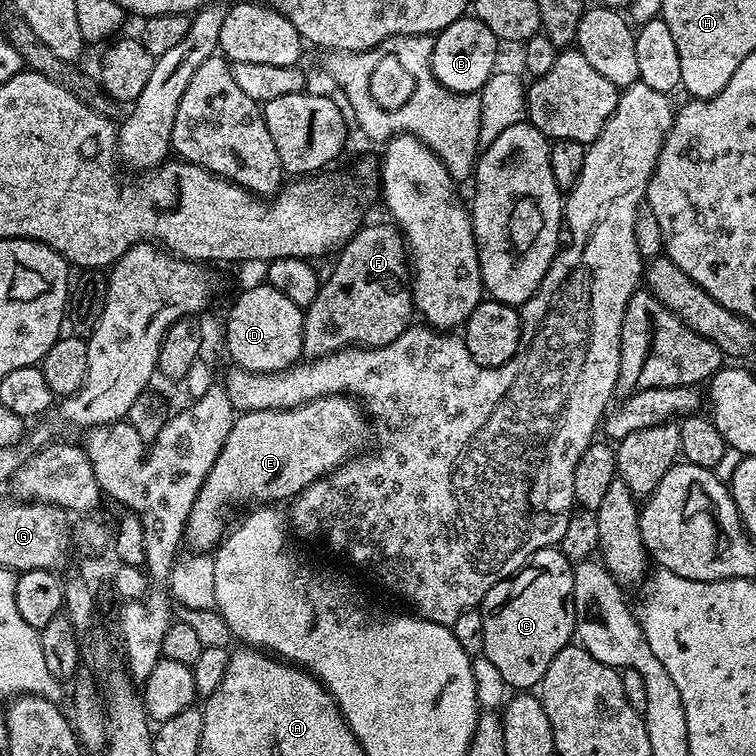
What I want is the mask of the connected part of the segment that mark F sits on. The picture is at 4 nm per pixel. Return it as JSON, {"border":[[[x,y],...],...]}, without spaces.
{"border":[[[391,223],[376,224],[373,228],[361,227],[339,249],[338,255],[340,257],[337,258],[332,273],[321,283],[320,292],[304,314],[303,355],[308,358],[327,356],[329,352],[353,346],[381,348],[401,336],[410,326],[411,320],[408,319],[414,316],[412,290],[406,283],[406,276],[404,280],[406,245],[403,235]]]}

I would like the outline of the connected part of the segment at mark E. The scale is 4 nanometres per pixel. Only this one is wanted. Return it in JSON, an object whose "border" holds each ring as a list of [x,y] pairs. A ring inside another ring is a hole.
{"border":[[[342,395],[306,400],[297,408],[275,408],[239,413],[232,421],[230,434],[226,434],[226,442],[202,490],[196,495],[196,501],[190,510],[190,518],[184,525],[183,539],[192,547],[189,549],[200,554],[208,554],[219,545],[226,532],[224,511],[227,510],[228,503],[272,506],[277,503],[275,500],[288,502],[303,488],[310,486],[315,480],[321,480],[322,477],[340,467],[353,455],[352,443],[356,440],[356,408],[358,412],[355,399]]]}

